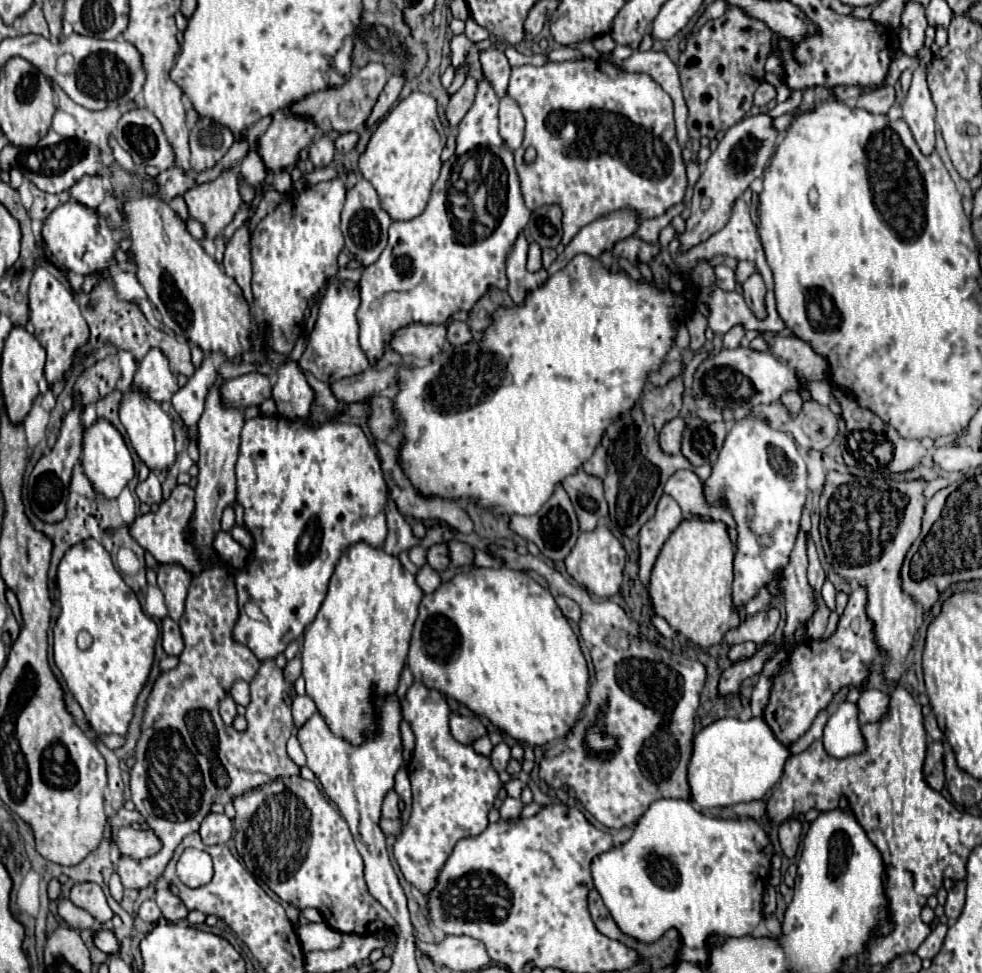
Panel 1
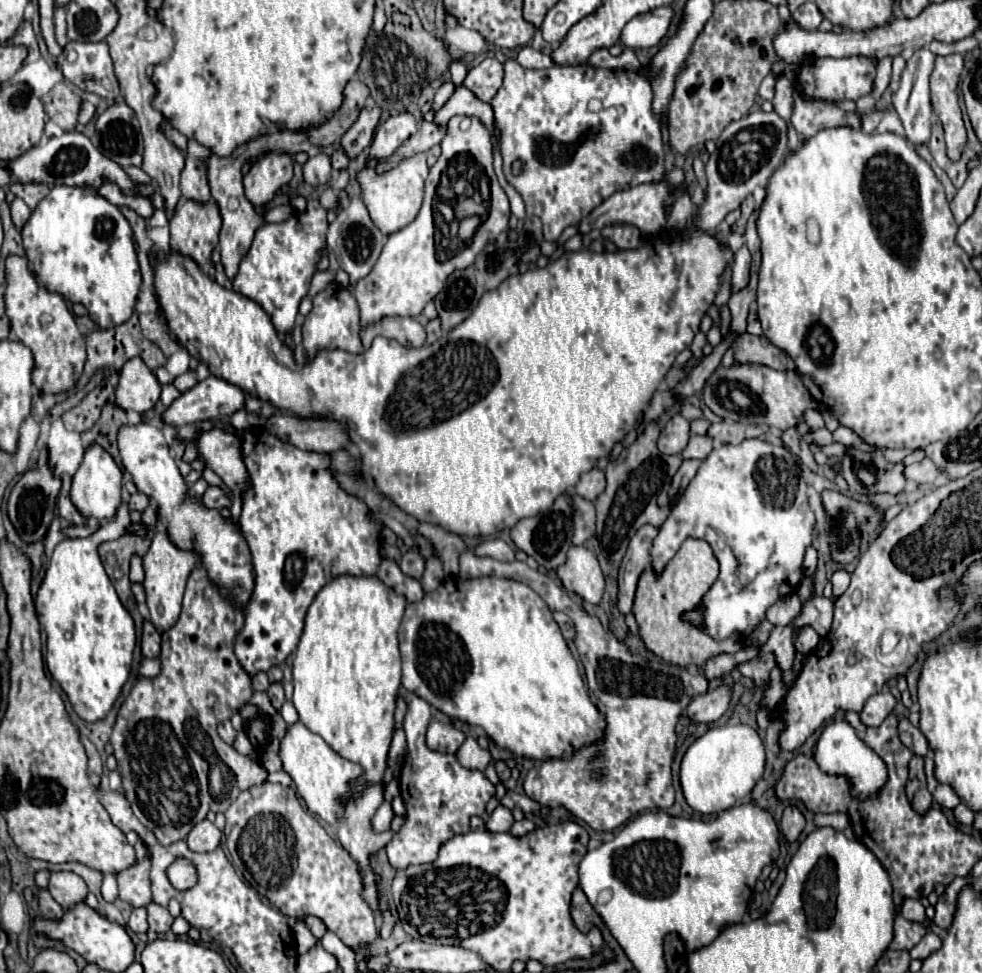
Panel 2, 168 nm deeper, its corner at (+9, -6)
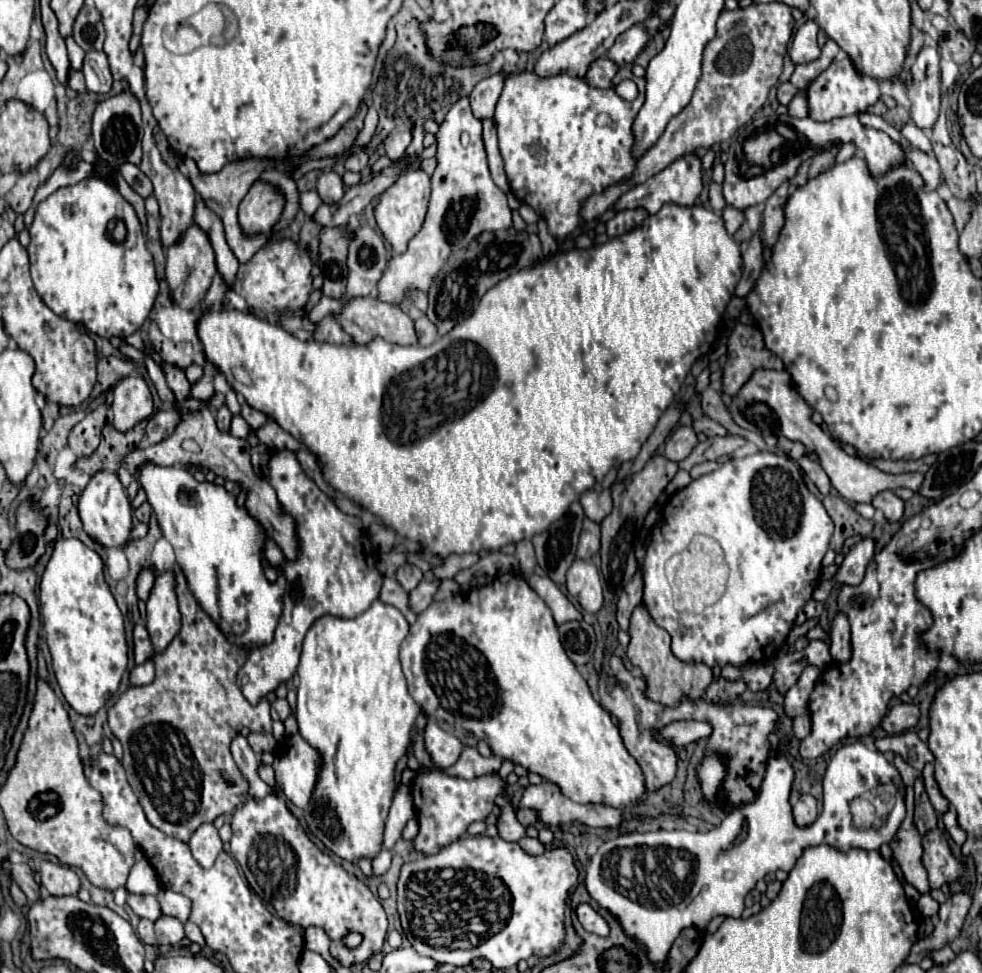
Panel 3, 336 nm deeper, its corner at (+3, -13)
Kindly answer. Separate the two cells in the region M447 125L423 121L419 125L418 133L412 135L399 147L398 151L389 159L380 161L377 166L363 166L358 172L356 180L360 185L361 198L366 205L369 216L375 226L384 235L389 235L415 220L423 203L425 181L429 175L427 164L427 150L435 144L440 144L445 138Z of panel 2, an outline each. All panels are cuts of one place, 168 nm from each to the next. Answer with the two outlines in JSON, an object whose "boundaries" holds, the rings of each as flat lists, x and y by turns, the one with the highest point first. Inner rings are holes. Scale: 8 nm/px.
{"boundaries":[[[423,121,419,125,418,133,412,135,406,142,399,147,398,151,389,159,377,163,378,173,393,168,401,158,412,156,413,154,427,152,435,144,440,144,445,138,447,125,435,124,434,122]],[[425,152,401,158,397,165,384,173,378,173,377,167,368,166,367,162,358,172,356,180,362,188,362,201,366,205,372,222,384,235,392,234,415,220,422,208,425,181,428,175,429,166]]]}

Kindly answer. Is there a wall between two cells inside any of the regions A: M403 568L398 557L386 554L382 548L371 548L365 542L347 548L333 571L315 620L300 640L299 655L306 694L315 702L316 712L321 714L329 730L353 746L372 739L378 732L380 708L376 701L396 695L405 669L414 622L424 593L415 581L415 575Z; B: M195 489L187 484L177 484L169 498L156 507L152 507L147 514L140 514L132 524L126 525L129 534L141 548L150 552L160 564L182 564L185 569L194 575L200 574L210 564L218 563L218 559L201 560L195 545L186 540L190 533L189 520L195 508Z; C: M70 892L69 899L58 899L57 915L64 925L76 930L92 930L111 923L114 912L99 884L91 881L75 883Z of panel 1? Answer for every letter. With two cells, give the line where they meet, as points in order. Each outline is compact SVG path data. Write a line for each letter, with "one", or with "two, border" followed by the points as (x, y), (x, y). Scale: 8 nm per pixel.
A: one
B: one
C: two, border (68, 899), (82, 907), (94, 919), (97, 925)

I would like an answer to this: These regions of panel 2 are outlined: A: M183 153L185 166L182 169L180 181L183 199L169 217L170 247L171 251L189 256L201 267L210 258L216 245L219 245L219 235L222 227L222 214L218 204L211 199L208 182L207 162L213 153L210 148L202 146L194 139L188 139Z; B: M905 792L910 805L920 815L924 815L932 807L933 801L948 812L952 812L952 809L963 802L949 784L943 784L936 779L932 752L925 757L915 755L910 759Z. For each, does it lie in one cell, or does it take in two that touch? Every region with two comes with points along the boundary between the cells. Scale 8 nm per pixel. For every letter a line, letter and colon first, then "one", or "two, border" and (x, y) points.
A: two, border (211, 199), (208, 201), (182, 200)
B: two, border (925, 757), (924, 774), (926, 787), (933, 800)

